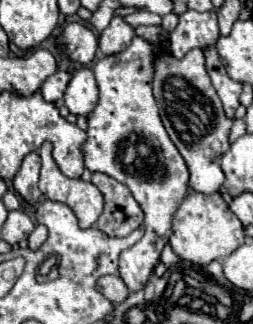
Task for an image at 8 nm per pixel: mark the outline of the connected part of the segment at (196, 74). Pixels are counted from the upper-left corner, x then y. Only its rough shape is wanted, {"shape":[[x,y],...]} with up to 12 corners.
{"shape":[[162,26],[136,34],[160,48],[154,98],[202,194],[224,184],[212,158],[230,148],[232,120],[202,50],[178,60]]}

